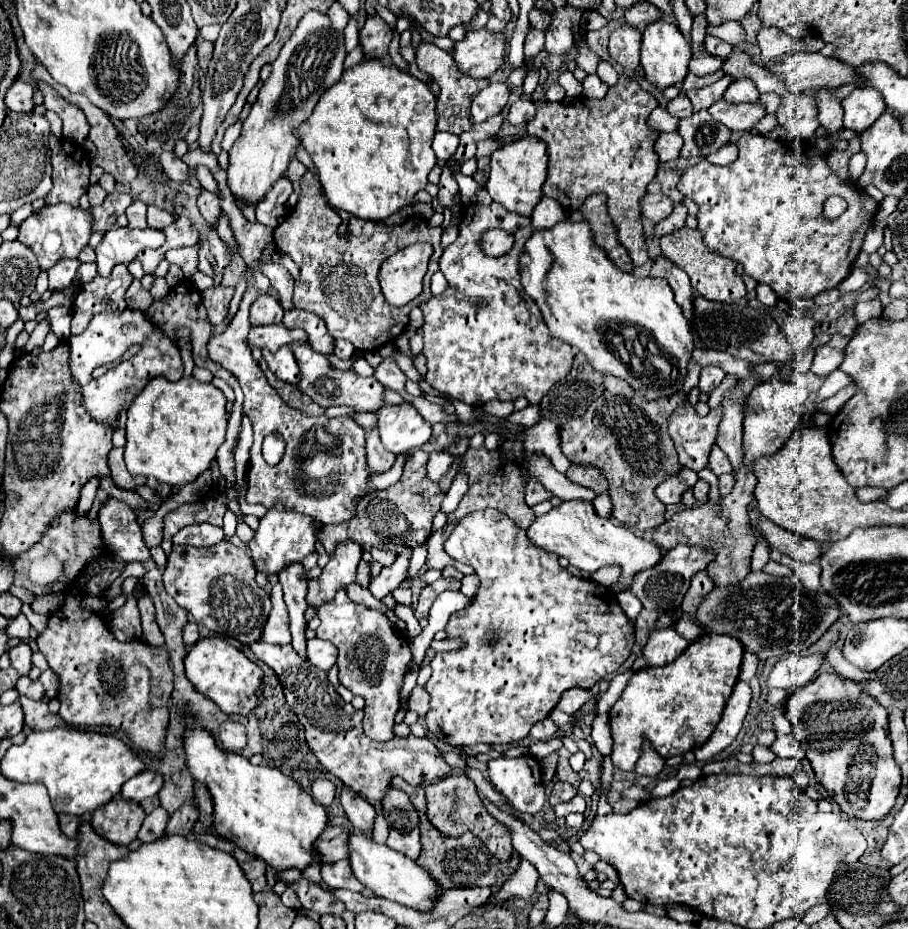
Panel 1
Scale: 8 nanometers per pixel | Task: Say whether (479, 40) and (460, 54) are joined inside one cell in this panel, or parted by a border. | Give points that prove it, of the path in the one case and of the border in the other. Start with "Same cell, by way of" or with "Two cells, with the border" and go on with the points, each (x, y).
Same cell, by way of (464, 50)

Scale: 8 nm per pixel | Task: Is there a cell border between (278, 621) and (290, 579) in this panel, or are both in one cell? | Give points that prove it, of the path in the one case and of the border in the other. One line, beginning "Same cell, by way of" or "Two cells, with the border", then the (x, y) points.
Two cells, with the border (279, 583), (280, 588), (283, 588), (284, 591), (284, 600), (288, 607), (288, 616), (290, 617), (290, 630), (292, 635), (291, 644)

